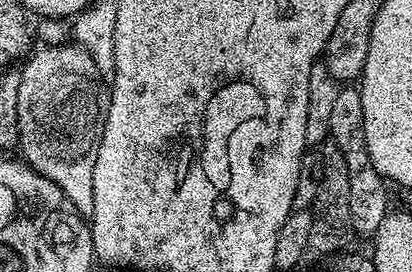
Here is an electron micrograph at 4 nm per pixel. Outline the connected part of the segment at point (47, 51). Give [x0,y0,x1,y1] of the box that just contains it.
[16,44,111,216]

